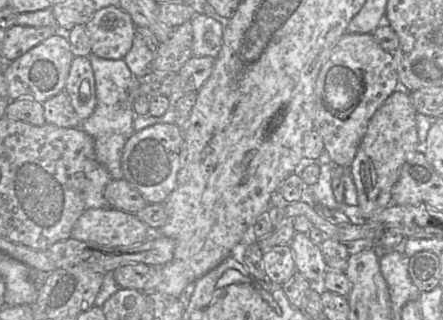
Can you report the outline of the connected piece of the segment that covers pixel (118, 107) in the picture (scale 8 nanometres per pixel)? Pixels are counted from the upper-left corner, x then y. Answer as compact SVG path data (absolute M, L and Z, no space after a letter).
M90 53L87 58L93 69L96 87L96 107L93 114L80 123L80 128L95 142L95 160L111 175L113 180L123 179L121 156L124 145L134 134L135 114L131 106L133 75L123 59L102 59Z

